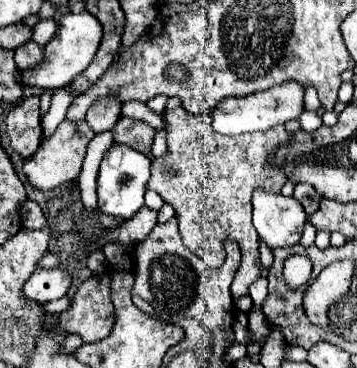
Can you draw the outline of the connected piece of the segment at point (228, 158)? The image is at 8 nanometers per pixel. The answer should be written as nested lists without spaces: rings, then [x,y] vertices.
[[[183,106],[165,110],[165,130],[167,130],[167,152],[151,162],[151,178],[147,182],[147,190],[155,190],[167,204],[175,208],[175,218],[179,220],[179,230],[183,244],[195,252],[211,268],[224,261],[226,253],[221,240],[231,238],[241,248],[241,266],[235,274],[235,280],[231,284],[231,294],[237,299],[249,292],[249,286],[261,276],[259,274],[259,242],[257,232],[251,224],[251,192],[255,188],[265,188],[267,192],[279,192],[287,178],[283,176],[283,168],[275,168],[275,148],[279,144],[287,144],[291,138],[291,132],[285,130],[285,126],[275,126],[267,132],[253,132],[253,134],[241,134],[241,136],[223,136],[211,128],[211,118],[207,114],[189,114]]]

